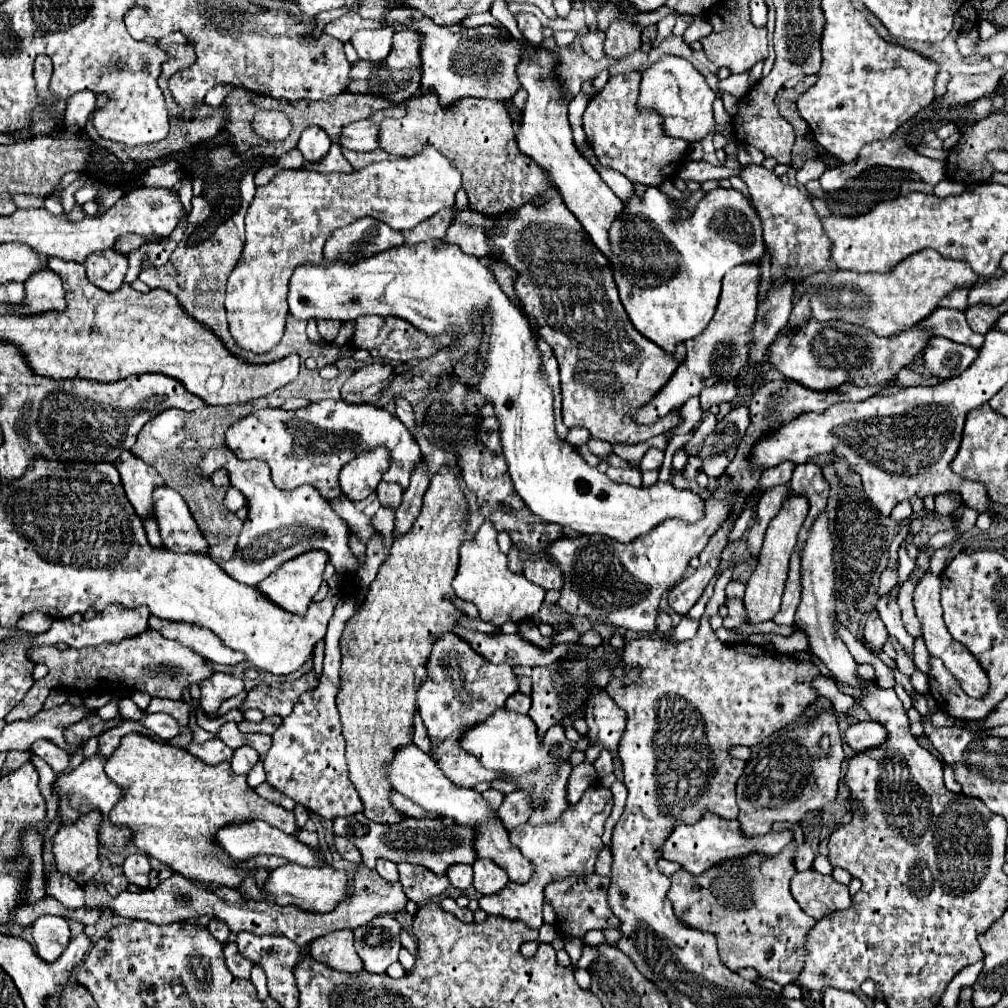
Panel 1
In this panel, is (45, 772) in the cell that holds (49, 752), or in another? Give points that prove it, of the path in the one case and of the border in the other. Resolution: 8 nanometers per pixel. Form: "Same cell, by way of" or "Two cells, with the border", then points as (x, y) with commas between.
Two cells, with the border (31, 754), (43, 759), (57, 774)

